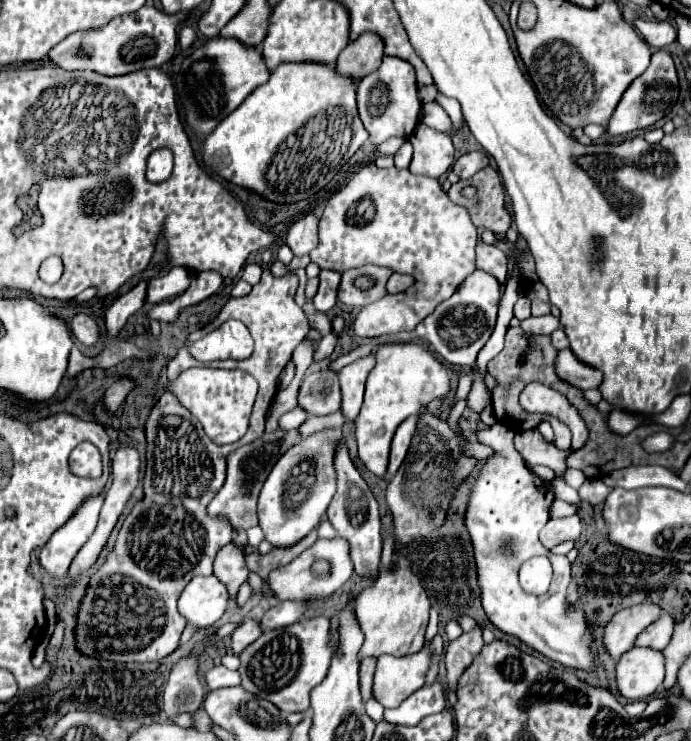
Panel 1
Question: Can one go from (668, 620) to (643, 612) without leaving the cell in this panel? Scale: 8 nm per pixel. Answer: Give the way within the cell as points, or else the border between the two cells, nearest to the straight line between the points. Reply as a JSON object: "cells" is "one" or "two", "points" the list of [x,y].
{"cells":"two","points":[[636,646],[639,636],[649,626],[652,626],[652,623],[655,623],[660,618],[660,615],[663,615],[663,612]]}

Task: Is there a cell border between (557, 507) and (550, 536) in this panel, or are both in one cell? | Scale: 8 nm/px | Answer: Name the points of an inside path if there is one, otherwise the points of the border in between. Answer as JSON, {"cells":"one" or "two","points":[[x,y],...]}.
{"cells":"two","points":[[549,518],[566,518],[577,514]]}

